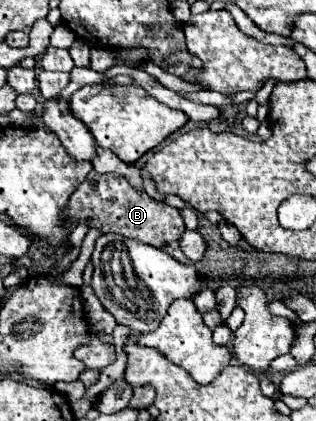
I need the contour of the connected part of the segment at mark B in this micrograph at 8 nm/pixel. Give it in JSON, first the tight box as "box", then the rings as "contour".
{"box":[68,170,196,266],"contour":[[[92,170],[88,174],[88,178],[72,194],[70,206],[68,206],[68,216],[76,218],[76,220],[90,218],[92,220],[90,226],[98,228],[100,232],[116,232],[126,238],[136,238],[144,244],[164,250],[166,254],[176,258],[180,264],[196,266],[196,262],[192,262],[190,258],[184,256],[184,252],[180,250],[180,244],[178,244],[178,240],[186,232],[180,212],[164,202],[152,200],[148,194],[136,194],[136,190],[132,190],[128,180],[120,178],[118,174],[96,174]]]}

